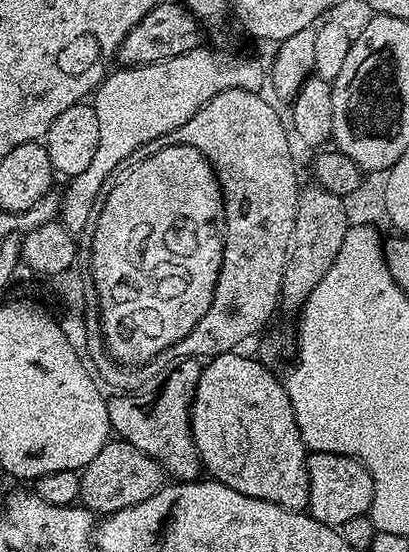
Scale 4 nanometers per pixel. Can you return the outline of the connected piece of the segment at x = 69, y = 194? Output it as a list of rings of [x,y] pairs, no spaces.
[[[199,46],[188,50],[188,54],[180,54],[176,58],[168,58],[167,60],[161,60],[160,62],[152,62],[151,64],[140,64],[137,66],[122,66],[117,70],[119,72],[111,71],[107,75],[106,79],[98,85],[96,91],[92,96],[92,107],[96,110],[96,122],[100,122],[100,146],[96,146],[96,154],[92,158],[92,162],[88,165],[88,170],[84,170],[84,174],[76,174],[75,176],[69,177],[68,183],[70,184],[66,188],[66,193],[63,191],[60,196],[60,221],[63,227],[67,231],[78,234],[82,227],[89,225],[92,220],[92,213],[96,208],[96,201],[99,199],[100,193],[103,191],[102,183],[110,176],[110,171],[113,170],[117,164],[126,164],[129,161],[132,150],[136,150],[144,142],[152,142],[152,138],[160,138],[164,134],[172,134],[172,130],[176,130],[180,126],[184,126],[184,122],[188,122],[188,118],[192,118],[192,114],[196,114],[202,109],[212,98],[216,98],[216,94],[220,94],[224,90],[232,90],[233,88],[239,88],[240,90],[248,90],[249,92],[261,93],[262,87],[265,89],[268,84],[268,72],[258,60],[253,60],[250,56],[237,56],[234,52],[213,52],[212,49],[206,48],[207,46]]]

